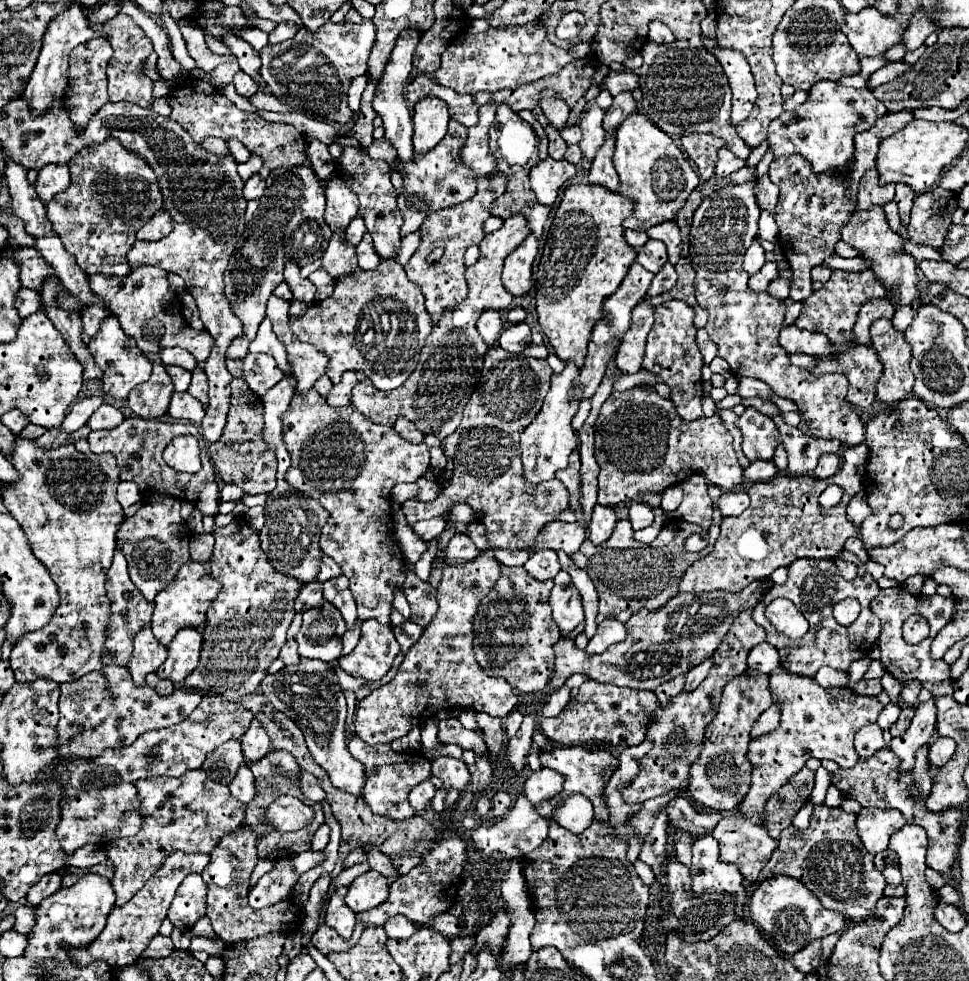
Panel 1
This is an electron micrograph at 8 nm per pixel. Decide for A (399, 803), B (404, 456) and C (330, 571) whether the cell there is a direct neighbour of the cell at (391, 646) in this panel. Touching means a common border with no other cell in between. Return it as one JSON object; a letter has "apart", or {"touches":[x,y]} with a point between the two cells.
{"A":"apart","B":{"touches":[377,620]},"C":"apart"}

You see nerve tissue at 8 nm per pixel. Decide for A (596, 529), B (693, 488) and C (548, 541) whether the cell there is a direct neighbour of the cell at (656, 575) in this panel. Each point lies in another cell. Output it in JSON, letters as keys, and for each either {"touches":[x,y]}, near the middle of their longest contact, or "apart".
{"A":{"touches":[606,539]},"B":{"touches":[683,519]},"C":{"touches":[580,547]}}

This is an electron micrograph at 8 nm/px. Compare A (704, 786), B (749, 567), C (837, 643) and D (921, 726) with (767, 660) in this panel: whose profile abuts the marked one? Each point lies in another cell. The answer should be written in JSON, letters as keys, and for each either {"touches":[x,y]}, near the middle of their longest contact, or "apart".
{"A":{"touches":[759,672]},"B":"apart","C":{"touches":[777,650]},"D":"apart"}

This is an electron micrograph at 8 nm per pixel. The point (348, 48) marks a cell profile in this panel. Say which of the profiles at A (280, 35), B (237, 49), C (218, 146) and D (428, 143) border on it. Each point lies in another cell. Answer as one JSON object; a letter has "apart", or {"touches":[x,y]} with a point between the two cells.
{"A":{"touches":[285,40]},"B":{"touches":[260,67]},"C":"apart","D":"apart"}

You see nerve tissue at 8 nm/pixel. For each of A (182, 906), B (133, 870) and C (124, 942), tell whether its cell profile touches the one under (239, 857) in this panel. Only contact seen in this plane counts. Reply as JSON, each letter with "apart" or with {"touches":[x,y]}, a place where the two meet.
{"A":{"touches":[206,893]},"B":{"touches":[223,836]},"C":{"touches":[207,864]}}

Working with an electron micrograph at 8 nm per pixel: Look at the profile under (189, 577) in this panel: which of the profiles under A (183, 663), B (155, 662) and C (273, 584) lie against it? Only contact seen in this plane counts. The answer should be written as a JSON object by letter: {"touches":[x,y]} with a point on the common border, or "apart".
{"A":{"touches":[182,629]},"B":{"touches":[155,637]},"C":{"touches":[215,598]}}

